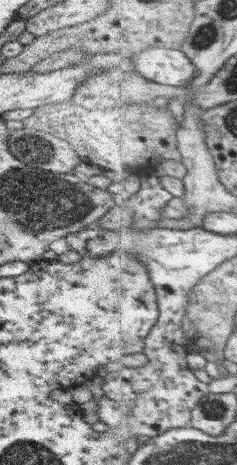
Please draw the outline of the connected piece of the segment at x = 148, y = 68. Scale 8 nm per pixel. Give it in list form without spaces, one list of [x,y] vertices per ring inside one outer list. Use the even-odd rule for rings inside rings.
[[[180,48],[155,49],[151,53],[134,55],[137,73],[143,74],[147,81],[157,81],[163,85],[185,86],[197,77],[197,66]]]

